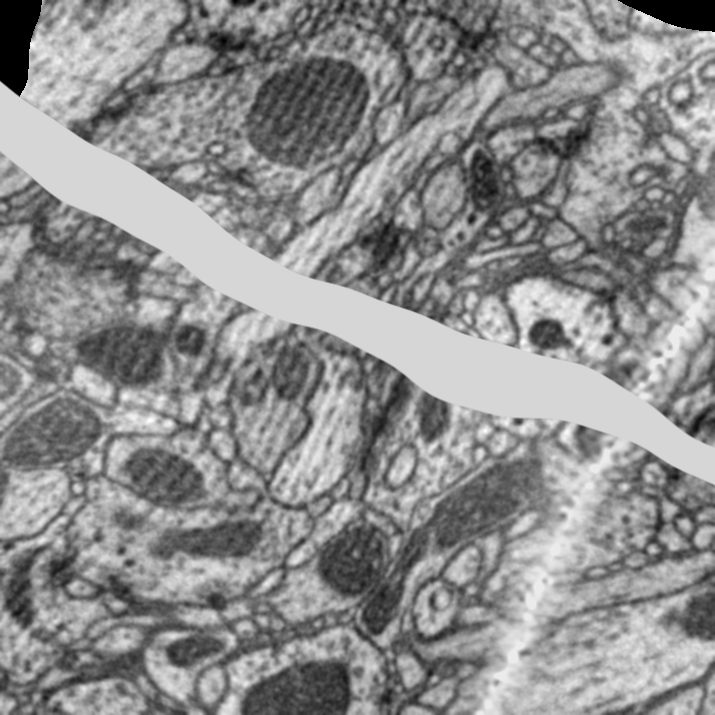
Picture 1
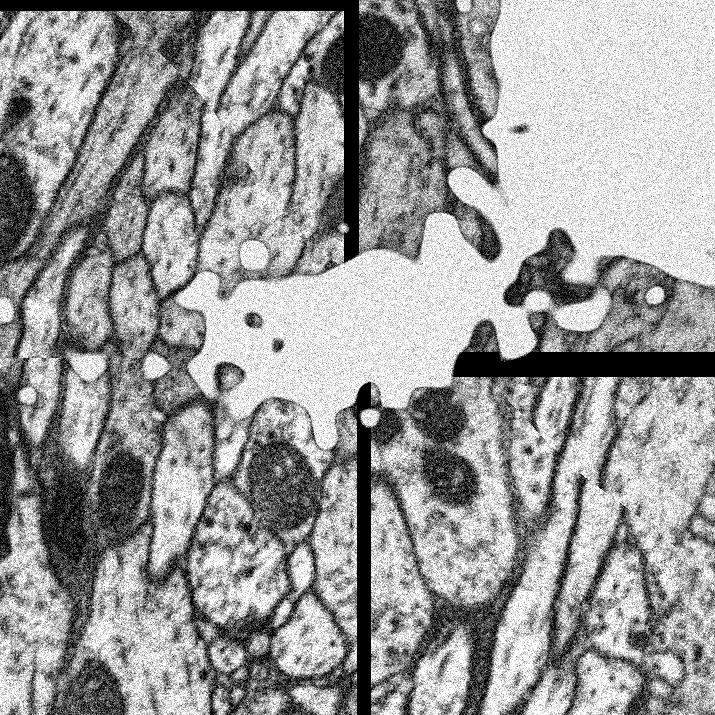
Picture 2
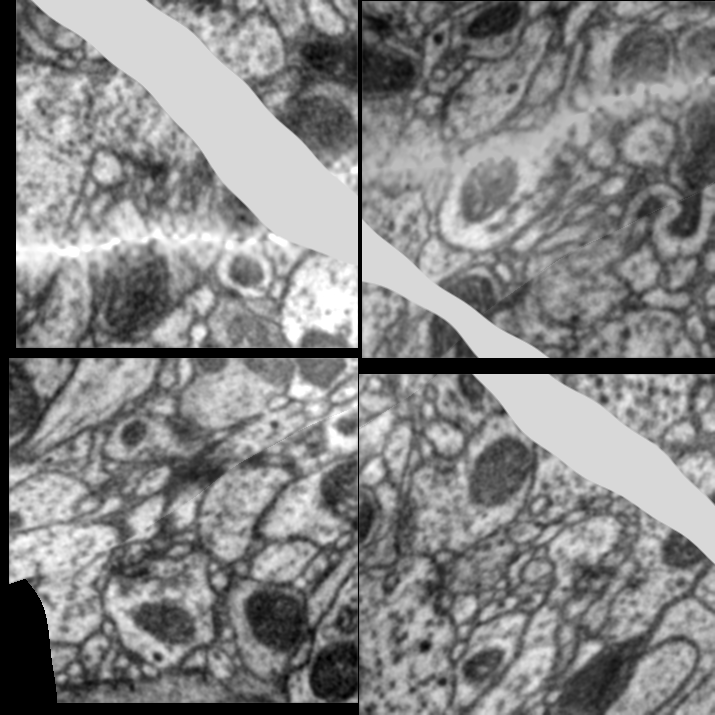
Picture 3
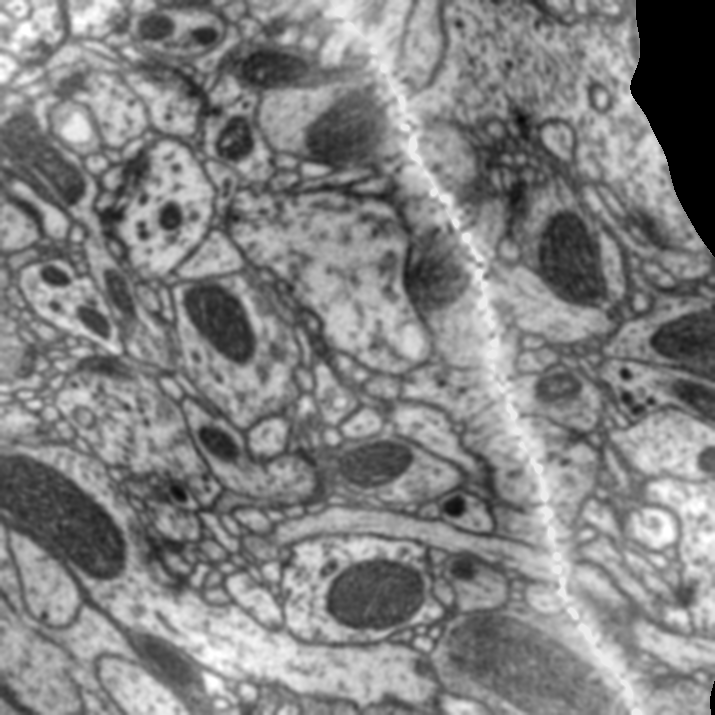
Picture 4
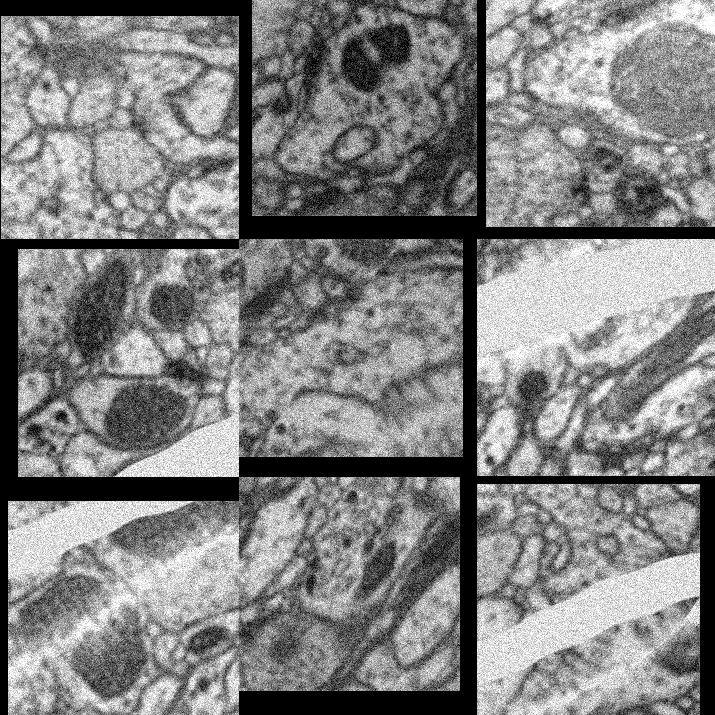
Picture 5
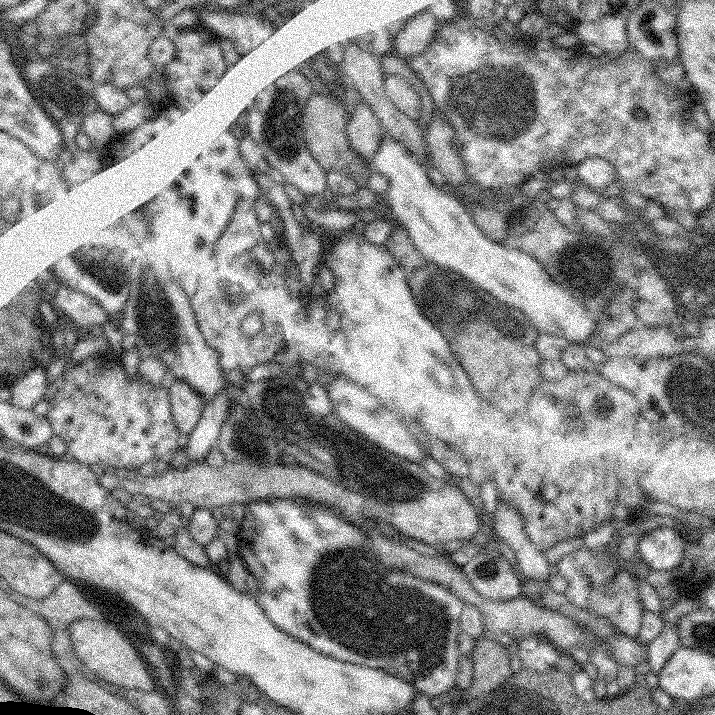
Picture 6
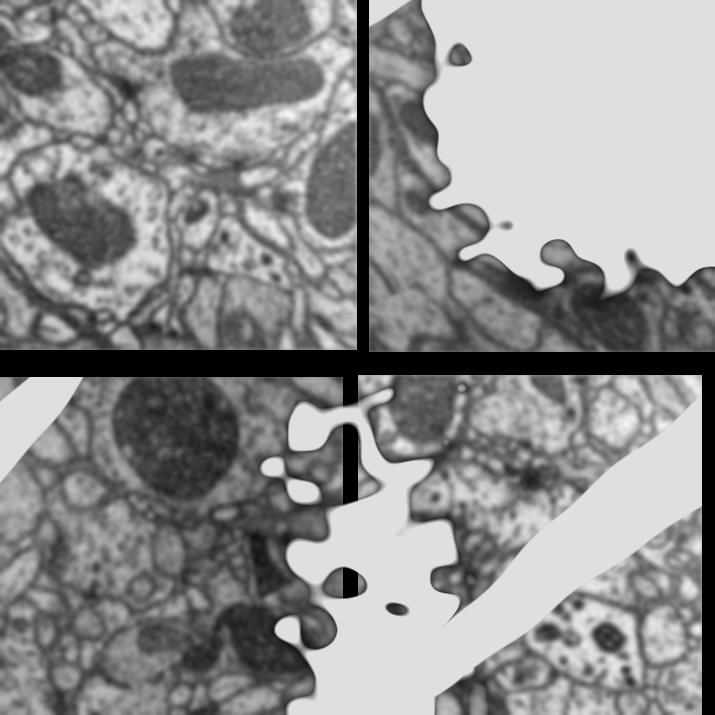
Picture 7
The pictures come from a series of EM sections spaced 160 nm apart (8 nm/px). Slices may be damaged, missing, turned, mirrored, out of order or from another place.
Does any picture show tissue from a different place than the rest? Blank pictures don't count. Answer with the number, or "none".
2

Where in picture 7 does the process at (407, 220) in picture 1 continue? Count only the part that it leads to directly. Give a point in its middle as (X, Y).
(10, 583)

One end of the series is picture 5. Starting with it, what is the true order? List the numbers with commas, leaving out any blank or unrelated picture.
5, 7, 1, 6, 4, 3

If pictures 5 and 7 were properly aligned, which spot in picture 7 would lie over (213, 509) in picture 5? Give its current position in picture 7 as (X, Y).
(224, 71)

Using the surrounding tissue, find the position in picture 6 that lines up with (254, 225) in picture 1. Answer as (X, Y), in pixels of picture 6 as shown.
(522, 218)

